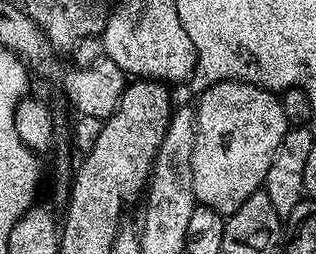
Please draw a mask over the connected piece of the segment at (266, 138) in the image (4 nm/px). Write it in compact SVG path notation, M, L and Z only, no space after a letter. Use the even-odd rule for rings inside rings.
M221 81L215 85L209 85L197 98L196 112L194 114L194 126L196 127L196 139L194 140L194 150L192 151L192 187L194 188L194 200L199 205L212 207L217 213L229 215L248 199L248 195L259 192L265 186L268 167L272 167L272 155L276 155L276 147L280 147L280 139L284 139L288 122L284 115L282 98L277 92L262 89L258 85L250 85L247 81Z

